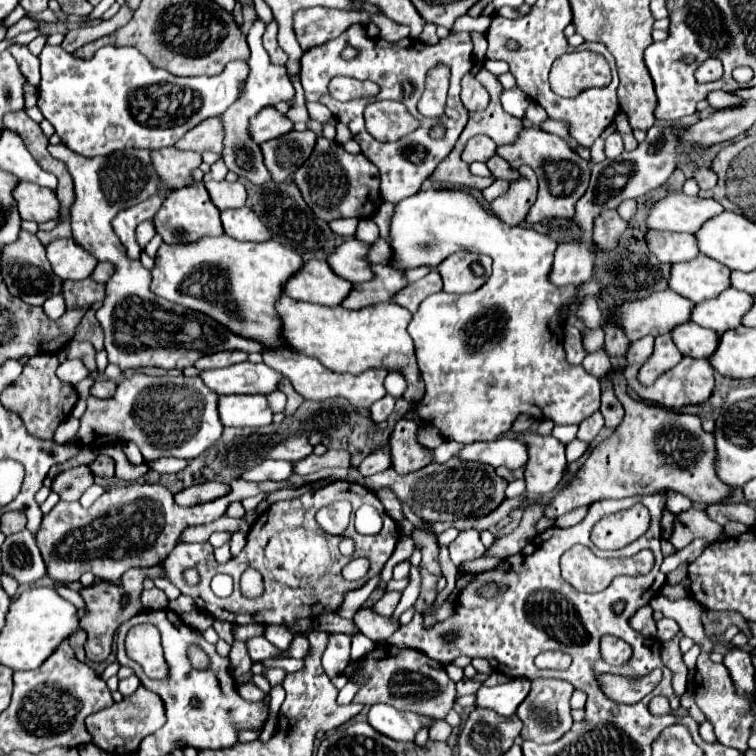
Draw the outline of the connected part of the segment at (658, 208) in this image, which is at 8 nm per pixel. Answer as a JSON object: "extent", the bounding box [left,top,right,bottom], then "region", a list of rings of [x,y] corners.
{"extent":[645,193,723,233],"region":[[[669,193],[649,207],[645,223],[649,229],[695,233],[707,219],[719,215],[721,211],[723,207],[713,199]]]}

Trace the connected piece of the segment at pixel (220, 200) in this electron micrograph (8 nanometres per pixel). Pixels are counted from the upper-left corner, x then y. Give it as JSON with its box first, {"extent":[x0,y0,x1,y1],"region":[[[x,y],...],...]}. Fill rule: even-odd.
{"extent":[205,181,247,211],"region":[[[207,181],[205,183],[209,195],[211,195],[211,201],[215,203],[217,209],[225,211],[225,209],[237,209],[237,207],[243,207],[245,205],[245,199],[247,199],[247,191],[243,187],[241,181]]]}

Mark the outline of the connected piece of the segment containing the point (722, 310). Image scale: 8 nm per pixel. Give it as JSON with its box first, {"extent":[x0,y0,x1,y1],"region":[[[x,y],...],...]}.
{"extent":[689,289,753,333],"region":[[[725,289],[725,293],[717,295],[715,299],[701,301],[693,307],[689,321],[723,333],[727,329],[735,329],[741,325],[741,317],[751,309],[753,297],[739,289]]]}

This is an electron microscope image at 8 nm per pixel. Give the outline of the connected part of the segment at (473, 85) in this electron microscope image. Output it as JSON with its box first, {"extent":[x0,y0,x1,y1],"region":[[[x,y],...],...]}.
{"extent":[463,73,489,111],"region":[[[471,73],[463,77],[463,105],[467,111],[483,111],[489,105],[487,91]]]}

